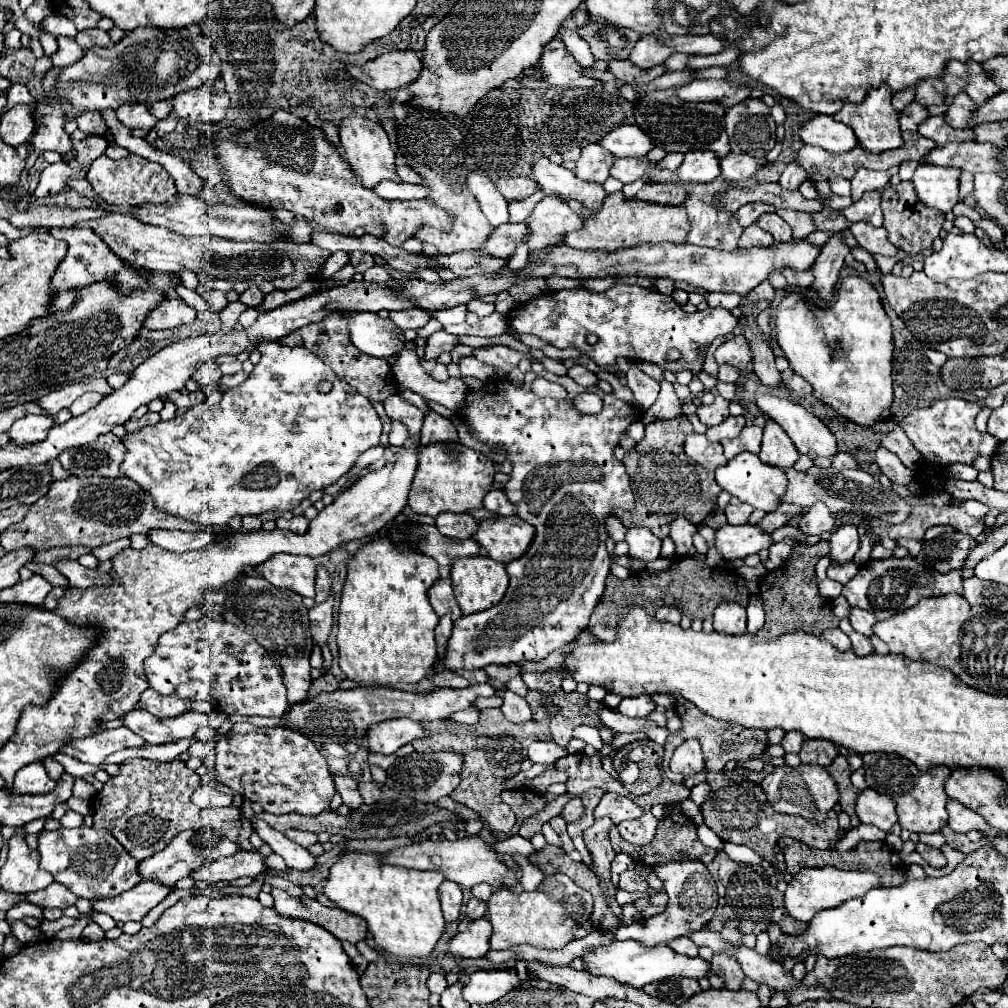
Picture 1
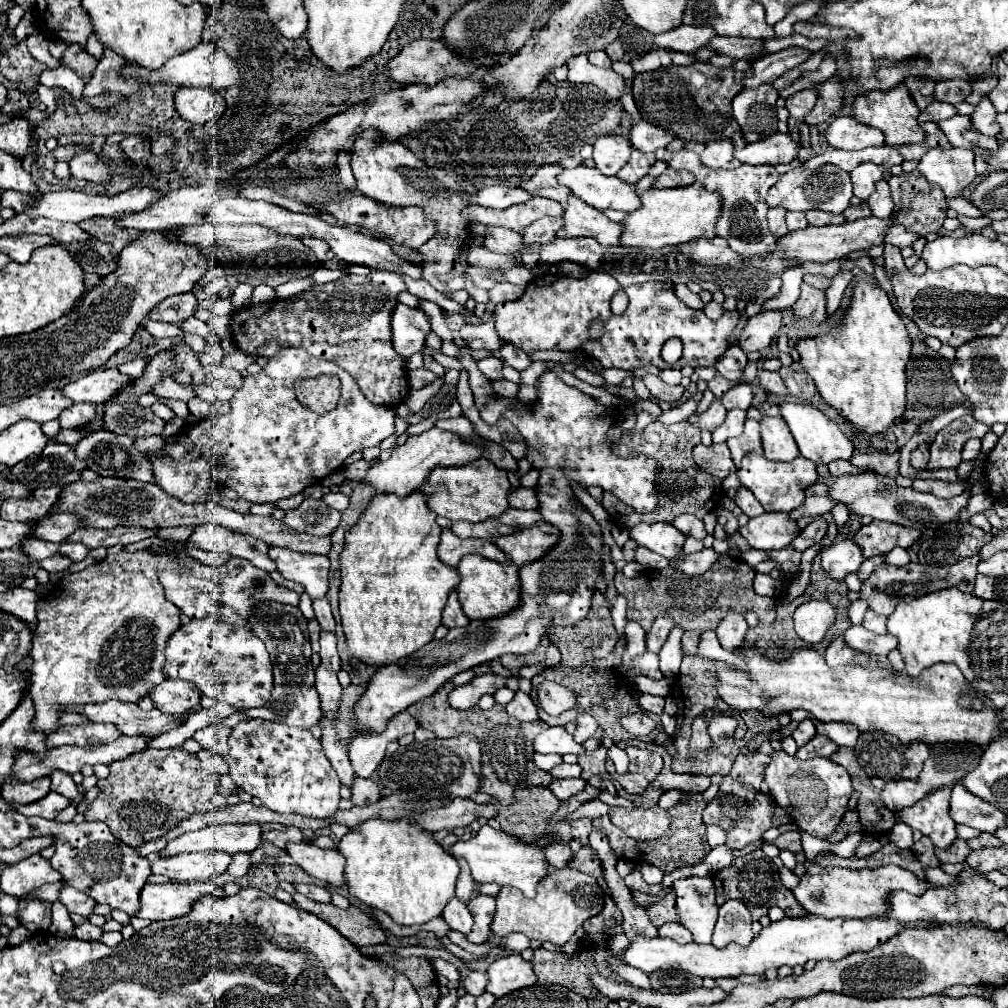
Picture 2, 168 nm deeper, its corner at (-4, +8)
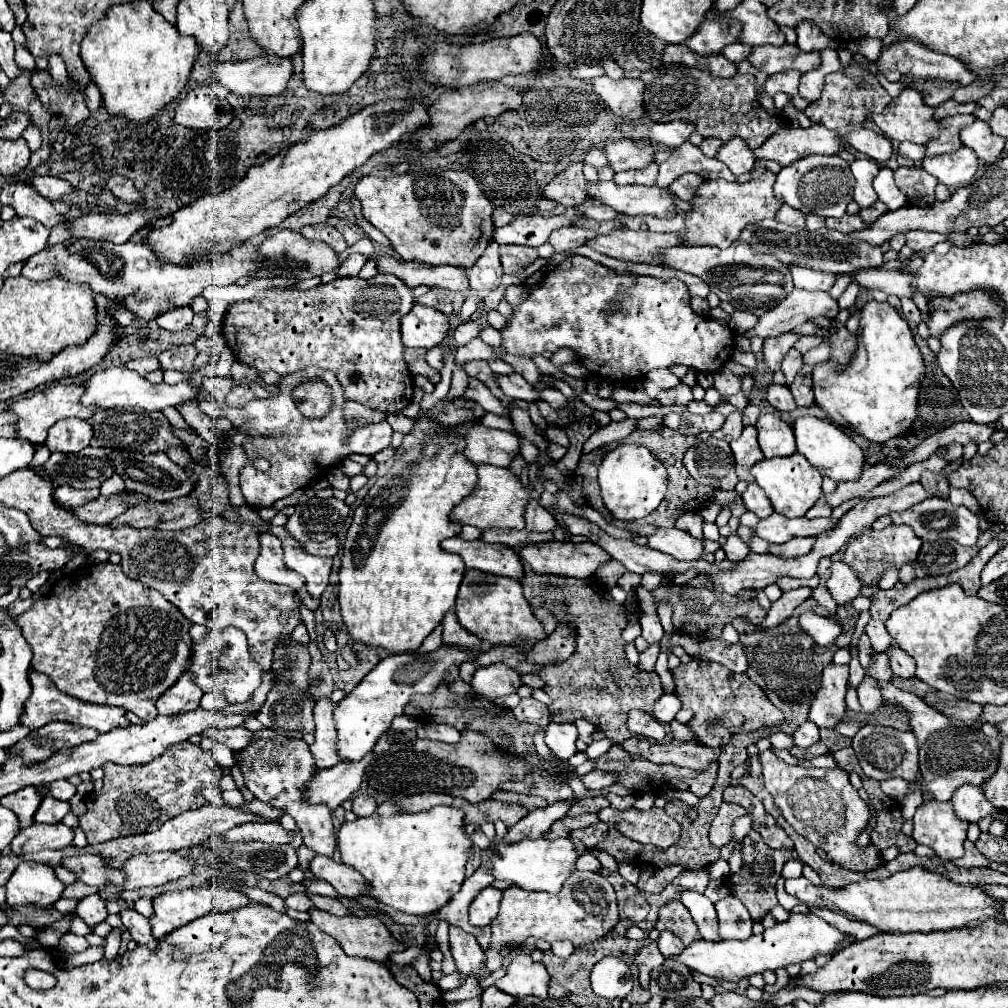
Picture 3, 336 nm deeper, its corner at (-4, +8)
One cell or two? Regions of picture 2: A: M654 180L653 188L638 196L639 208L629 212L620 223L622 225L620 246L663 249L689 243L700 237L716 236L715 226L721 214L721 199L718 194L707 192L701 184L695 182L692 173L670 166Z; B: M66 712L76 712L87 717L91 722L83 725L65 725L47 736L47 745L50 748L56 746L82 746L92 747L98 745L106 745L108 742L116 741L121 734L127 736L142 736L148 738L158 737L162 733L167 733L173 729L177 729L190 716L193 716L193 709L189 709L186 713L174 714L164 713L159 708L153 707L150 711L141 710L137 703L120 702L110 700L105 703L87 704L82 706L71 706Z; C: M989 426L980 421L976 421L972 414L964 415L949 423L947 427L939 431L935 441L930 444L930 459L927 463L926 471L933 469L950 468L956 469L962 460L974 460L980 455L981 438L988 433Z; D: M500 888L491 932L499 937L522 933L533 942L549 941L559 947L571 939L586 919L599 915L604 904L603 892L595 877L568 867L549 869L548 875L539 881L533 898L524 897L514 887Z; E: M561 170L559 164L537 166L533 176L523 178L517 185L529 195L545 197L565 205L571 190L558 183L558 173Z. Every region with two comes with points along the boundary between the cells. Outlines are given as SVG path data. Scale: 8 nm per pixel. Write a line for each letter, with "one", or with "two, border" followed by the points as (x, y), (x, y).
A: two, border (694, 182), (682, 186), (653, 188)
B: two, border (91, 722), (112, 723), (121, 733)
C: two, border (980, 439), (976, 437), (970, 438), (962, 446), (962, 459)
D: one
E: one

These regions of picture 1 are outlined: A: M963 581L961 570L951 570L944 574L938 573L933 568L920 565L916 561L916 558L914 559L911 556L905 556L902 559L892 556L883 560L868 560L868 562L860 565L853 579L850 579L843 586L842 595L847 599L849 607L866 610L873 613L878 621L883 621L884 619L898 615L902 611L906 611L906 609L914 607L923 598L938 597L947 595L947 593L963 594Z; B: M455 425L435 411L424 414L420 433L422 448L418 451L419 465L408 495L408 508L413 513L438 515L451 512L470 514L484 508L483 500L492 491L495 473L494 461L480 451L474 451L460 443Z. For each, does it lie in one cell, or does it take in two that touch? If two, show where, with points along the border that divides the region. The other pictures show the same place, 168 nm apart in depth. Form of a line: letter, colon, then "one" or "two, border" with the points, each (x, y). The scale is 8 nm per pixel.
A: one
B: two, border (459, 442), (432, 443), (422, 446)

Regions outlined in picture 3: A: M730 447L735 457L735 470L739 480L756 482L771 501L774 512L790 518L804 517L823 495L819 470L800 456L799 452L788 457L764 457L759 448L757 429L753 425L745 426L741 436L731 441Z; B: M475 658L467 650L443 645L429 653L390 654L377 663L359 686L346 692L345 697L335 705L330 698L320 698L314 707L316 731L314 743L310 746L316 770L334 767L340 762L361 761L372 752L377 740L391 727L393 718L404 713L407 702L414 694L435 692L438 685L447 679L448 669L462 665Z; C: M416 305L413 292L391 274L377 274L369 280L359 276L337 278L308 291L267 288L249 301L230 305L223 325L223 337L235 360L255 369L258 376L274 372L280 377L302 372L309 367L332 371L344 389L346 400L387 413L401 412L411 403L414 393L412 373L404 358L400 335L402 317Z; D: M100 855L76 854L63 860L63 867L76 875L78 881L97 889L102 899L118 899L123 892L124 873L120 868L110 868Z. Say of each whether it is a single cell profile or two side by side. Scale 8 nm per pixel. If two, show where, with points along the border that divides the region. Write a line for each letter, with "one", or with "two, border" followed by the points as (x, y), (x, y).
A: two, border (765, 458), (759, 460), (749, 470), (755, 481)
B: two, border (335, 705), (332, 710), (332, 719), (336, 730), (335, 750), (340, 761)
C: one
D: one

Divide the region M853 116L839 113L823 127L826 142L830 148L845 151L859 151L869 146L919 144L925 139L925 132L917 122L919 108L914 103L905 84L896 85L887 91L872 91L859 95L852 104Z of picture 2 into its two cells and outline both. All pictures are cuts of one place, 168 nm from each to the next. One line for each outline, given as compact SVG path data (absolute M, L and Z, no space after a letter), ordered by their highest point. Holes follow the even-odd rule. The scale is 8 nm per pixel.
M905 84L896 85L887 91L872 91L867 95L859 95L853 101L852 107L853 119L863 125L881 130L885 145L919 144L925 139L925 132L917 122L920 110Z
M839 113L833 116L823 127L826 142L830 148L845 151L859 151L869 146L884 145L883 132L875 127L863 125L853 119L853 116Z

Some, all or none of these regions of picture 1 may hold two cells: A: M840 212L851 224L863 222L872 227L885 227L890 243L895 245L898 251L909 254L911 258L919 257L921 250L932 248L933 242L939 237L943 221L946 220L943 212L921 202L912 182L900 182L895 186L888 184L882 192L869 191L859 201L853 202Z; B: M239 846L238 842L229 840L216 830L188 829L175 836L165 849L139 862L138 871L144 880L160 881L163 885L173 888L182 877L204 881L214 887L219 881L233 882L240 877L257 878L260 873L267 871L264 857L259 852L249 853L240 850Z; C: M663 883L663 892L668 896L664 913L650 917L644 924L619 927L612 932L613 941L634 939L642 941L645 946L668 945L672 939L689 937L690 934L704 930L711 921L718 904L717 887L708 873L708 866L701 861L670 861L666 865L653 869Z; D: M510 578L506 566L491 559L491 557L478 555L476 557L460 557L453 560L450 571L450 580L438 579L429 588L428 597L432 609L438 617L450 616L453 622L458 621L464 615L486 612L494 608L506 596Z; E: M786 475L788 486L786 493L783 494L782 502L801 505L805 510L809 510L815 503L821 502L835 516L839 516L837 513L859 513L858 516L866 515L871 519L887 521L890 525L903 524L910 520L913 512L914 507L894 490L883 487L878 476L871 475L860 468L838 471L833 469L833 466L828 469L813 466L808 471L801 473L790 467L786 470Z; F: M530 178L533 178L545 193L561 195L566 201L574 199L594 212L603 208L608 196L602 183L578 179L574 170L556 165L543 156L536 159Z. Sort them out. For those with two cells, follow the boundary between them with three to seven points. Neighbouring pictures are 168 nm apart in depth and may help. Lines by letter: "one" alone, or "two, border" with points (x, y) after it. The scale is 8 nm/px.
A: two, border (882, 192), (879, 204), (882, 212), (883, 226)
B: two, border (239, 850), (227, 856), (218, 856), (205, 861), (193, 869), (188, 874), (189, 876)
C: one
D: two, border (450, 580), (454, 598), (463, 615)
E: one
F: one

